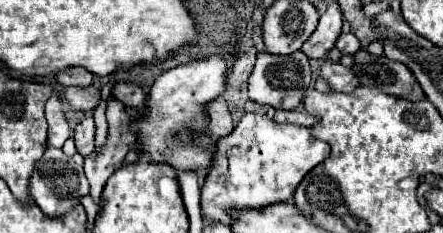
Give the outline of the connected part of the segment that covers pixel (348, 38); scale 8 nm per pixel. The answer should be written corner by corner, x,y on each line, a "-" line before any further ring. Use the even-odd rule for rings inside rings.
341,33
339,35
339,39
337,39
337,45
335,45
341,53
349,53
349,55
353,55
355,51
359,51
361,49
361,43
359,43
359,39
353,35
353,33

